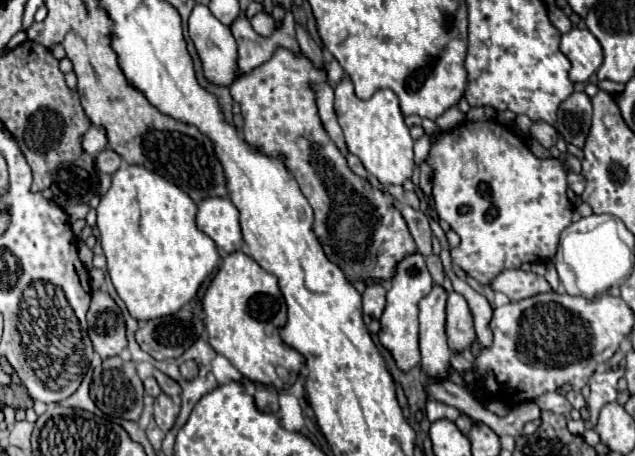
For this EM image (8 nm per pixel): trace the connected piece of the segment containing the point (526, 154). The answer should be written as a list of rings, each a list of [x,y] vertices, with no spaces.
[[[468,121],[442,133],[430,147],[432,195],[438,217],[458,233],[460,245],[450,249],[452,263],[482,285],[490,285],[504,269],[518,269],[522,263],[548,263],[556,255],[560,233],[572,223],[572,203],[566,197],[568,171],[558,159],[536,157],[522,139],[498,121]]]

